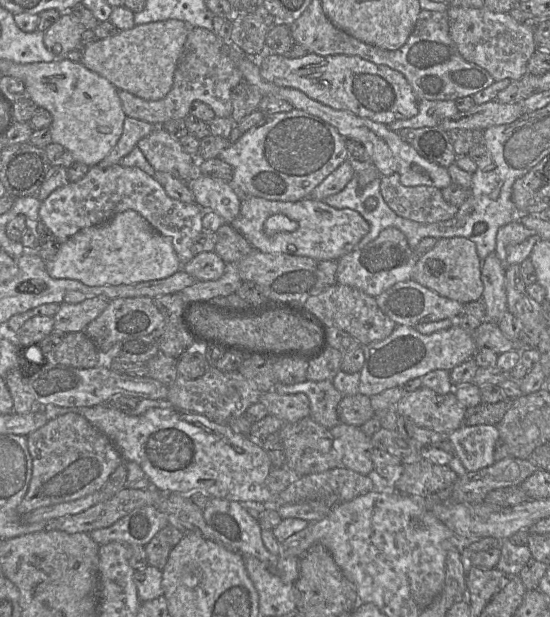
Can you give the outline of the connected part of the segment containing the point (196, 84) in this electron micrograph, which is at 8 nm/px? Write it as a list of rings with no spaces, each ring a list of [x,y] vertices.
[[[191,28],[185,41],[181,56],[174,72],[173,85],[168,94],[159,100],[148,101],[127,91],[118,90],[123,111],[127,117],[132,117],[162,126],[173,119],[185,119],[190,114],[190,106],[194,101],[207,104],[216,117],[231,117],[231,90],[243,81],[243,76],[227,55],[227,43],[215,35],[212,30]]]

